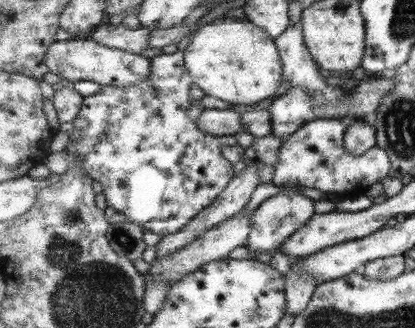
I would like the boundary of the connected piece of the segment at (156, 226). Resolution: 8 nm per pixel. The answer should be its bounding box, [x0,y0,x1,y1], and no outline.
[68,50,240,238]

